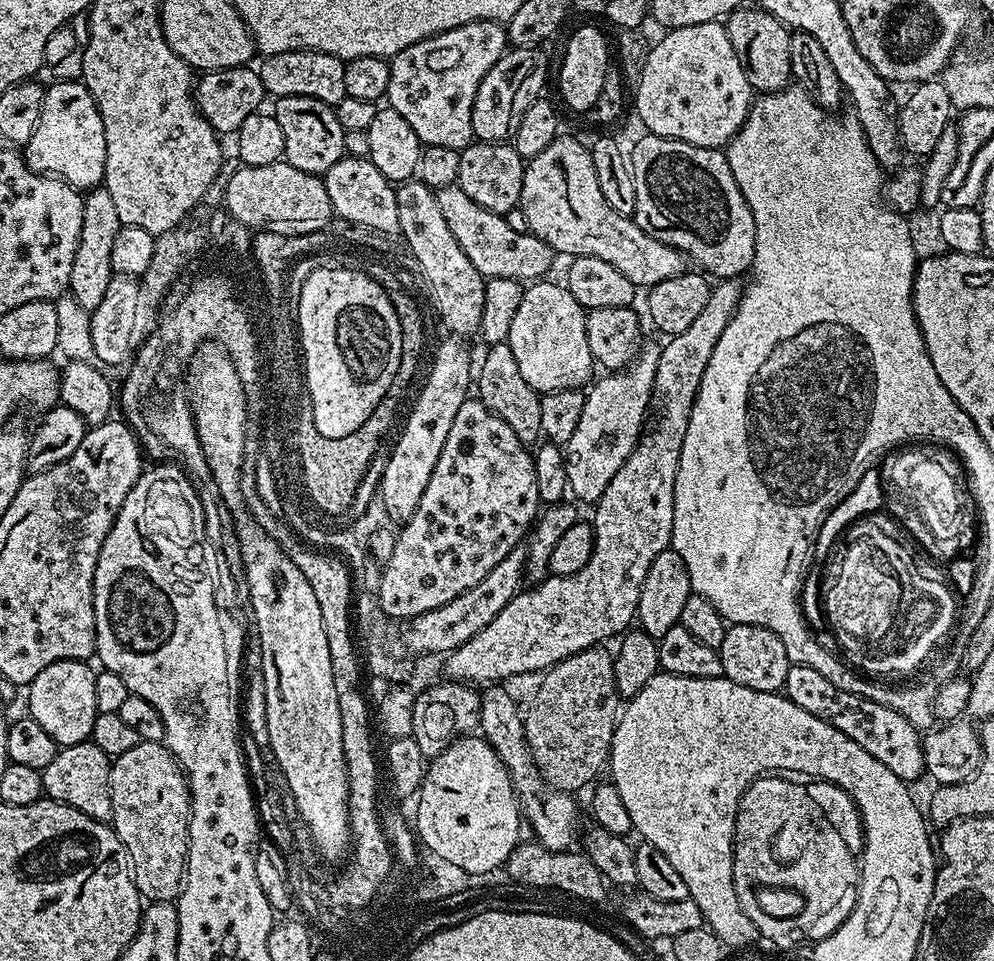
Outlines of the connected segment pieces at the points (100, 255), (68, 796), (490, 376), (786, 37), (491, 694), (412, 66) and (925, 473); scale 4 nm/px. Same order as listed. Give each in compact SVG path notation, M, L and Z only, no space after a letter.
M103 186L93 188L84 196L82 206L82 234L78 238L78 250L74 250L74 266L70 269L68 292L75 302L89 314L102 303L106 295L106 286L110 286L114 275L110 266L110 249L114 246L114 238L121 228L118 210L114 210L114 202Z
M91 739L80 744L69 744L61 747L55 758L42 770L44 778L44 796L49 800L57 800L60 804L69 804L82 814L95 820L105 822L112 819L112 787L110 774L112 760Z
M506 342L491 345L487 351L484 361L481 364L479 361L478 371L474 376L475 391L476 388L480 391L477 392L479 400L494 414L498 414L498 418L502 418L502 422L506 422L506 426L510 426L510 430L518 434L522 443L535 445L542 436L541 393L535 392L530 382L522 378L522 374L518 371L518 362L514 358L514 350L510 350Z
M759 6L737 8L727 17L726 27L730 46L746 70L746 78L757 93L783 92L793 79L790 62L790 32L778 18L774 18Z
M488 686L480 692L480 711L484 713L478 720L478 728L483 739L488 741L491 748L498 754L502 766L512 779L512 788L520 806L523 819L532 827L531 834L540 845L552 851L566 851L573 847L578 840L580 828L580 808L576 805L577 797L570 792L563 792L546 783L540 777L538 766L530 754L530 746L524 733L524 718L522 708L516 705L516 700L507 692L504 686Z
M494 20L466 22L466 26L414 42L391 57L387 107L410 122L421 145L465 148L474 140L472 107L478 86L509 48L505 25Z
M908 446L885 456L882 464L878 473L887 511L917 545L924 544L933 561L949 562L958 556L959 548L971 540L973 543L978 528L976 502L965 469L951 451L936 446Z

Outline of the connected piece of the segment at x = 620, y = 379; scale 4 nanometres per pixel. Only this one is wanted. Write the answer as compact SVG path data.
M645 343L627 368L609 371L587 389L582 418L578 418L574 438L563 445L566 482L569 493L573 497L576 495L577 501L585 500L588 506L595 505L602 498L606 486L610 486L610 478L614 478L614 474L622 470L622 462L630 458L639 444L650 416L652 388L659 357L660 348Z

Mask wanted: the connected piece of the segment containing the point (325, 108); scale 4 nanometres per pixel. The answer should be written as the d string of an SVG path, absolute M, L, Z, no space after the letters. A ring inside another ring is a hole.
M282 96L275 101L274 115L285 138L283 159L303 172L323 177L334 162L346 155L344 151L344 128L338 122L333 105L305 96Z

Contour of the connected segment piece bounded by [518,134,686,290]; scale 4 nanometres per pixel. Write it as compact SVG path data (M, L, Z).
M567 134L557 136L554 142L550 142L550 146L546 146L546 150L542 150L542 154L525 163L518 206L522 214L526 214L528 232L538 237L543 244L549 244L553 253L565 252L568 258L602 258L602 262L610 262L614 270L619 270L625 278L630 278L630 282L641 289L650 289L658 282L666 282L666 278L674 278L686 270L686 257L682 253L658 242L656 238L650 238L646 230L636 225L633 217L618 214L618 210L612 209L606 198L602 198L598 177L594 175L594 162L589 145Z

